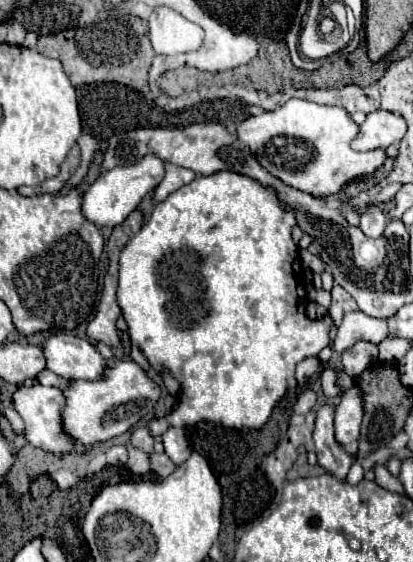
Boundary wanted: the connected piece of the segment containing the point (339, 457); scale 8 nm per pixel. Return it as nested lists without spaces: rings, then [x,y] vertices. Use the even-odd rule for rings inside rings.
[[[323,404],[317,408],[313,440],[317,446],[319,466],[329,470],[335,478],[343,480],[353,464],[353,458],[337,444],[335,434],[333,434],[333,418],[335,418],[333,404]]]

